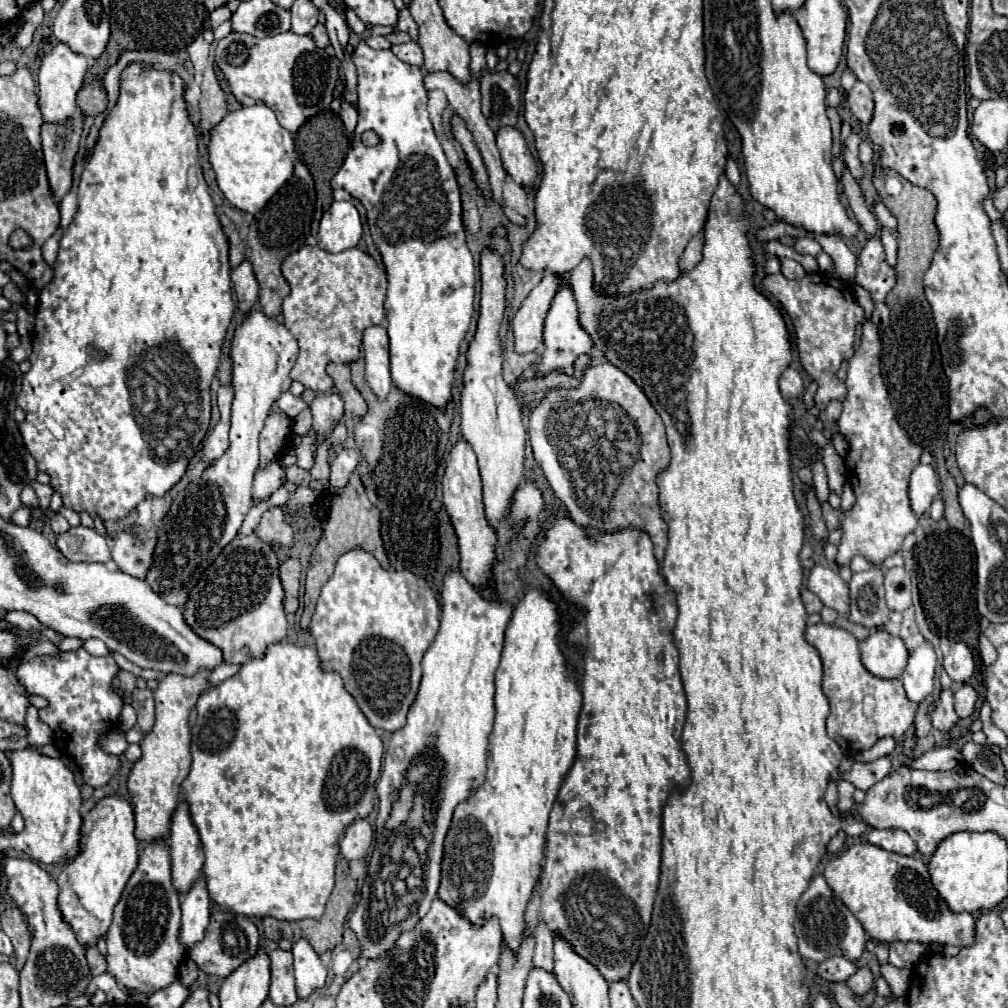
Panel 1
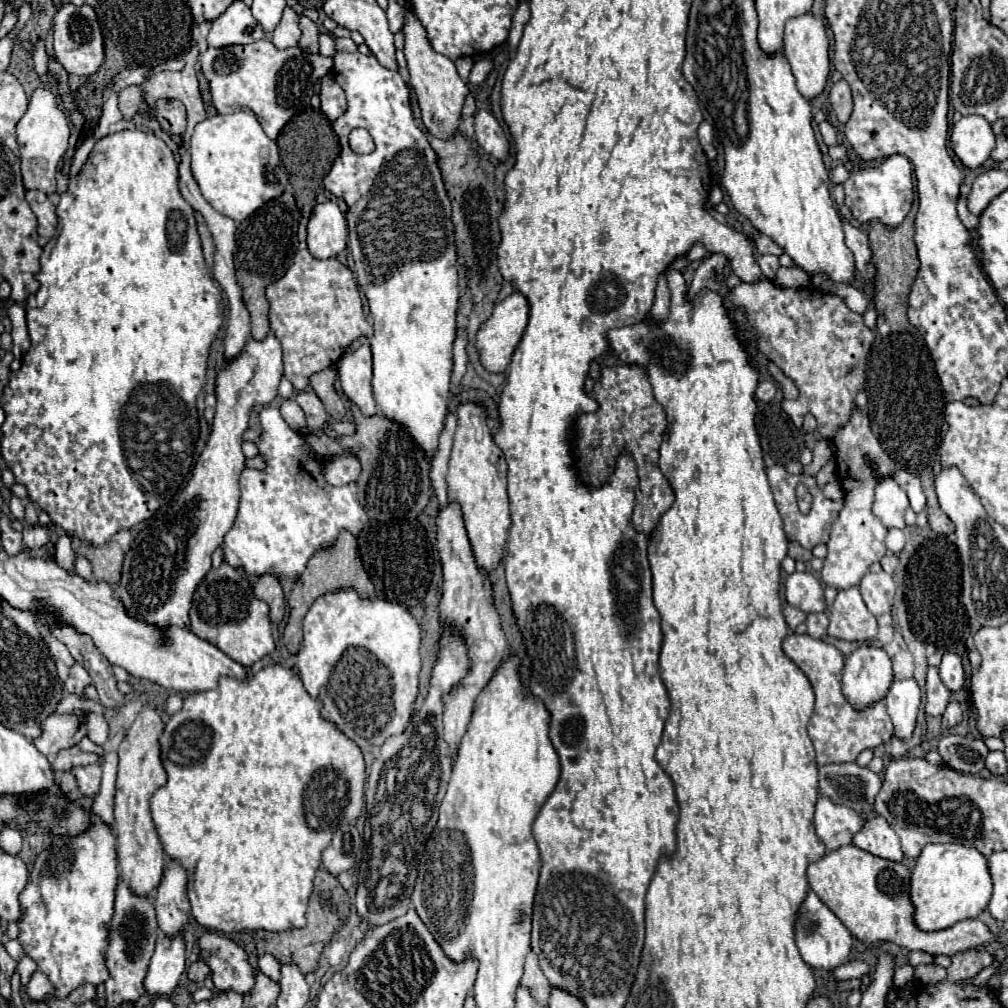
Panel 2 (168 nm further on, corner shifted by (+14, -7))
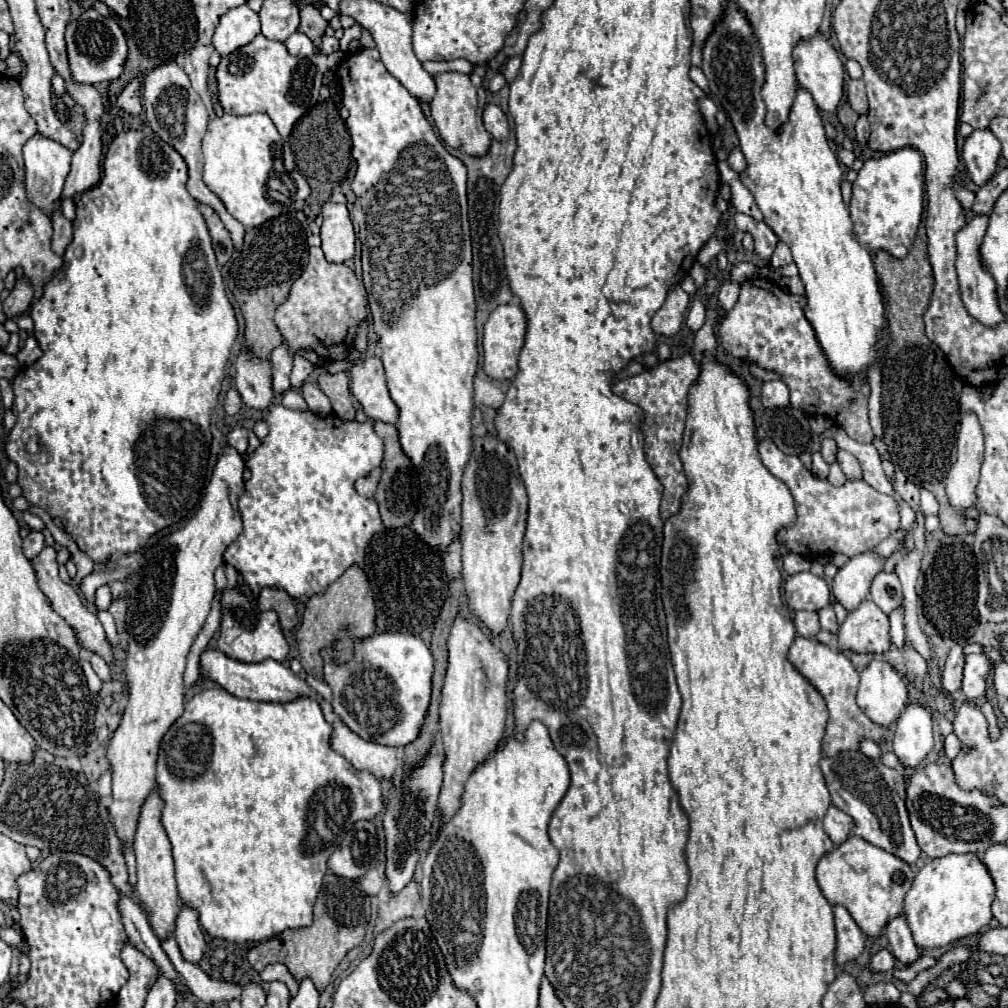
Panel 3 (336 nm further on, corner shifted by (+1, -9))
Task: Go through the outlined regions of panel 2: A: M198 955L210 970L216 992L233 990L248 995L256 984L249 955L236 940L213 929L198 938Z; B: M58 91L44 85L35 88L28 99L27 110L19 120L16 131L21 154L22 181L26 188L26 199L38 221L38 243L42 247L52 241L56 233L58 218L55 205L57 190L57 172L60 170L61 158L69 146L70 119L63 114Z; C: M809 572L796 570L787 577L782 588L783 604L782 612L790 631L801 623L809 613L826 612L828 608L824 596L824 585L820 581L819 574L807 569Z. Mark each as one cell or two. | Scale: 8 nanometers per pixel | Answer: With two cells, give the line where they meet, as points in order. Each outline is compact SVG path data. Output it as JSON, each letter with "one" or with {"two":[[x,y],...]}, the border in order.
{"A":"one","B":{"two":[[26,191],[31,188],[39,189],[52,198]]},"C":{"two":[[785,603],[788,602],[802,609],[807,614]]}}

